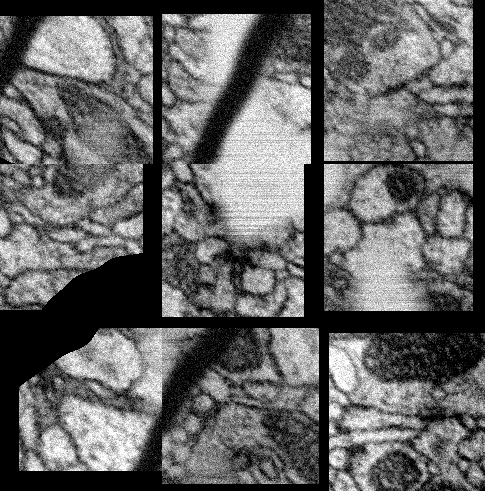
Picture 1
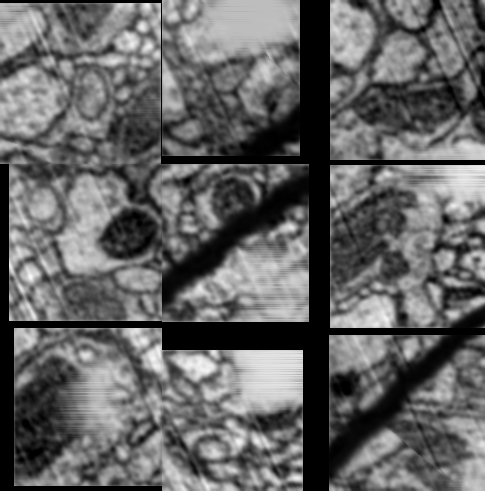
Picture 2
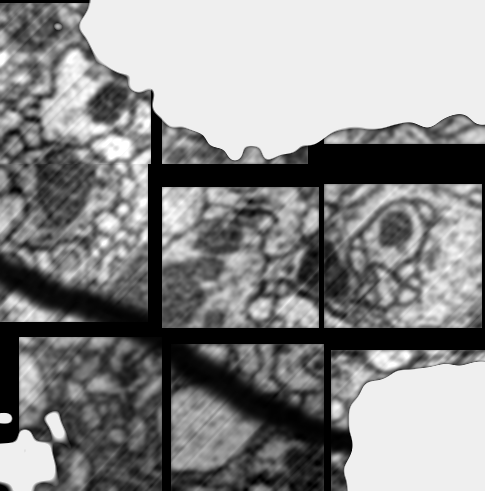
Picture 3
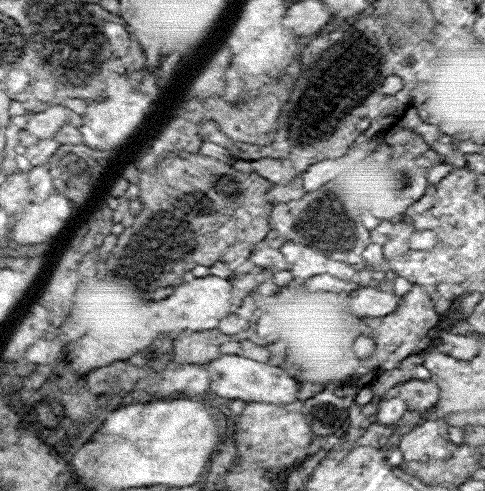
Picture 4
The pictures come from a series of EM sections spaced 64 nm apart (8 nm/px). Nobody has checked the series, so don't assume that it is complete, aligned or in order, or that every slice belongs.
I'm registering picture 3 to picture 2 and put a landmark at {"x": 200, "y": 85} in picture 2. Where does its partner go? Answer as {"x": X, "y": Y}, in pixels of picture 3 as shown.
{"x": 58, "y": 371}

